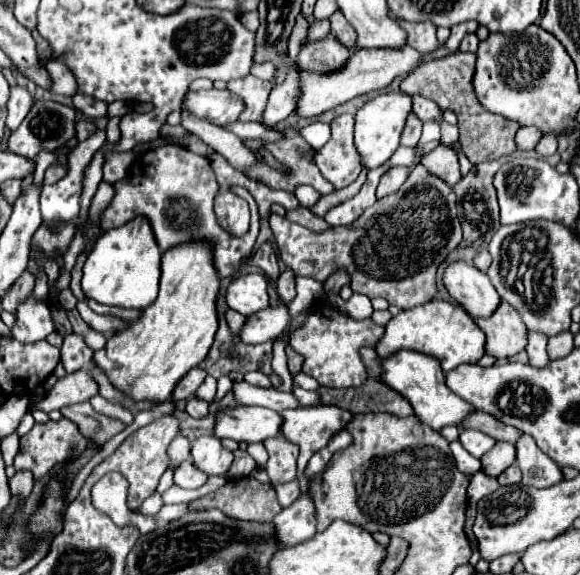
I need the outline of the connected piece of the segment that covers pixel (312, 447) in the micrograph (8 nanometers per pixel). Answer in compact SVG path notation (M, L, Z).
M307 406L307 408L295 408L295 410L283 410L281 412L281 418L283 418L283 424L281 424L281 434L285 436L285 440L293 442L299 446L299 456L297 459L297 480L299 480L299 488L301 492L305 492L309 488L309 480L305 476L305 468L307 468L307 462L309 462L311 456L321 450L329 438L333 436L333 432L339 432L345 428L345 424L351 420L351 412L345 412L343 408L337 408L337 406Z

